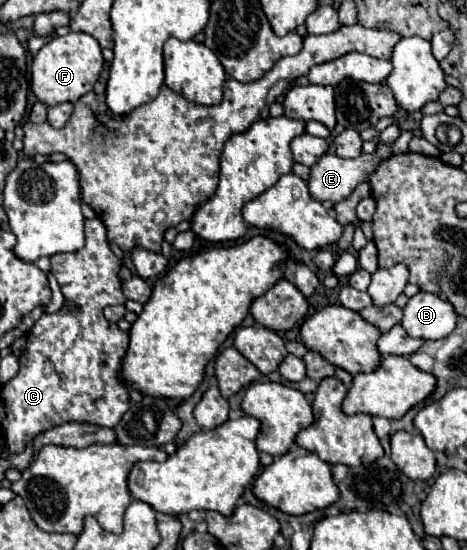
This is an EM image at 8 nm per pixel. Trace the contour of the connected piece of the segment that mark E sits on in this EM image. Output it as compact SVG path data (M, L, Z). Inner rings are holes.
M378 143L372 155L362 153L356 159L342 159L336 153L326 153L312 169L308 179L308 191L318 201L340 203L346 199L358 183L378 167L378 163L392 153L392 147Z

